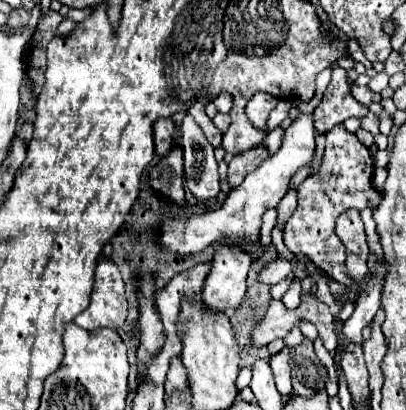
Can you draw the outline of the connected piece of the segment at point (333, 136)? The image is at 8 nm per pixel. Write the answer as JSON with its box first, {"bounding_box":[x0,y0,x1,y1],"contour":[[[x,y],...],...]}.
{"bounding_box":[283,124,381,286],"contour":[[[343,124],[333,126],[329,132],[325,132],[325,152],[323,162],[315,174],[305,178],[297,186],[297,210],[287,220],[283,236],[285,246],[293,254],[305,254],[313,260],[313,264],[329,278],[345,284],[345,286],[357,286],[357,280],[347,274],[345,268],[345,250],[341,238],[335,234],[335,220],[343,210],[349,208],[369,208],[373,206],[375,198],[381,202],[381,194],[373,186],[373,156],[369,148],[365,148],[355,134],[347,132]]]}

